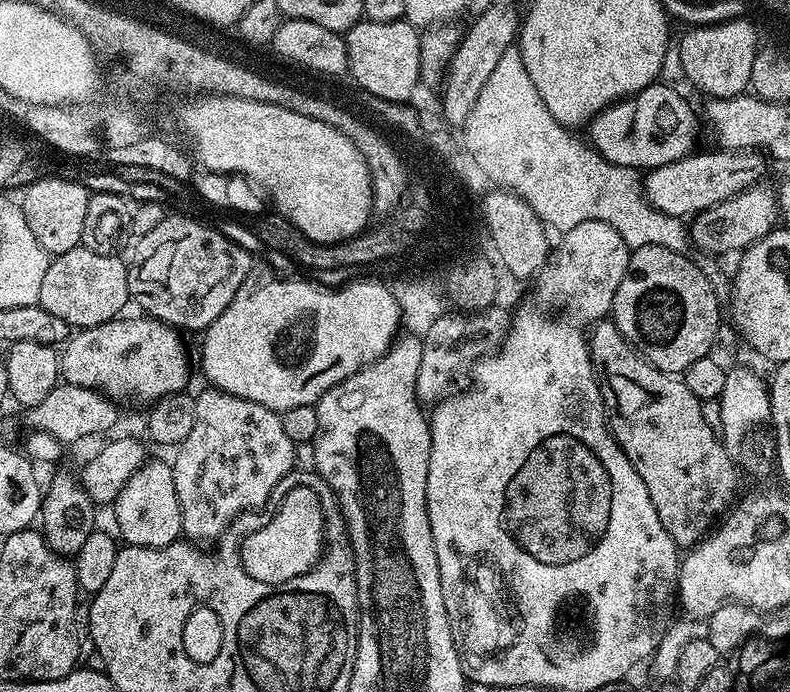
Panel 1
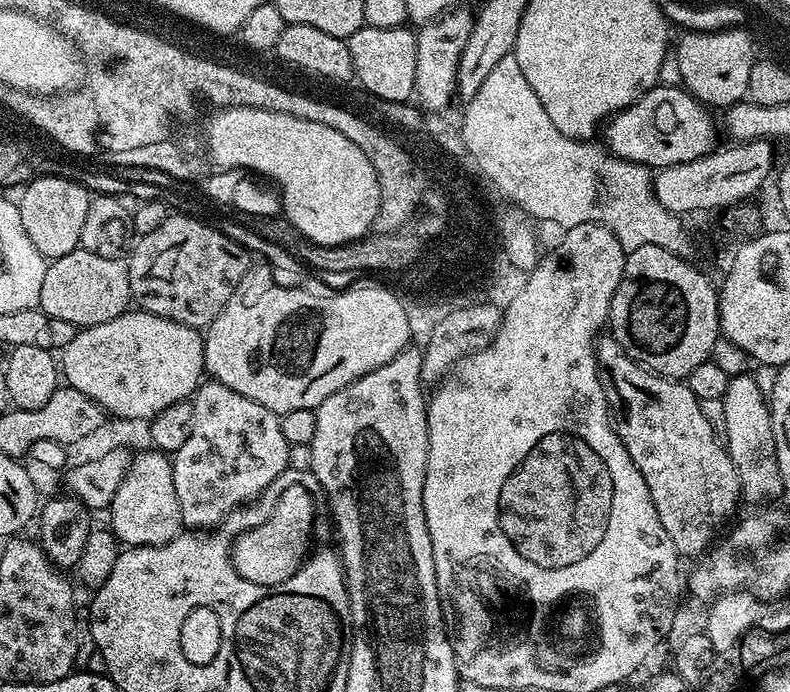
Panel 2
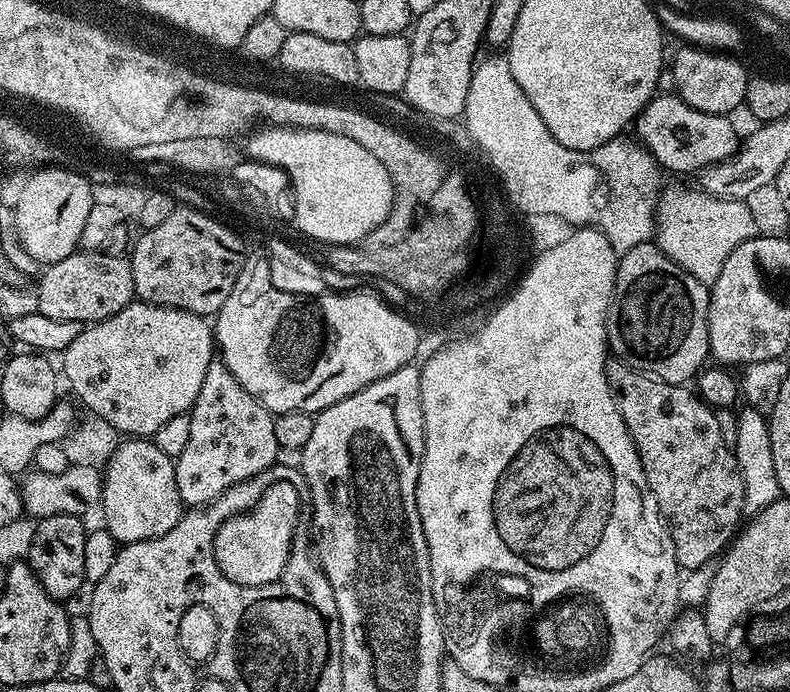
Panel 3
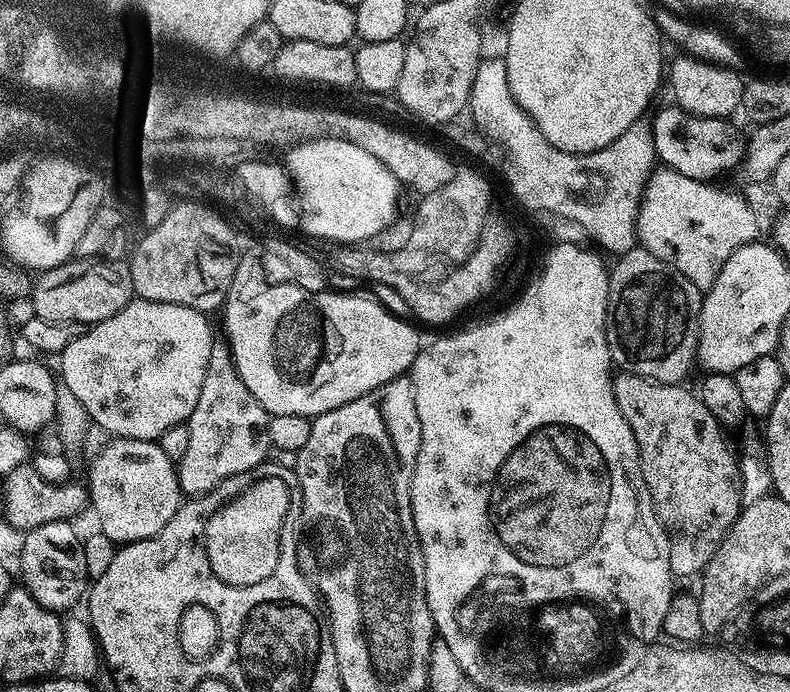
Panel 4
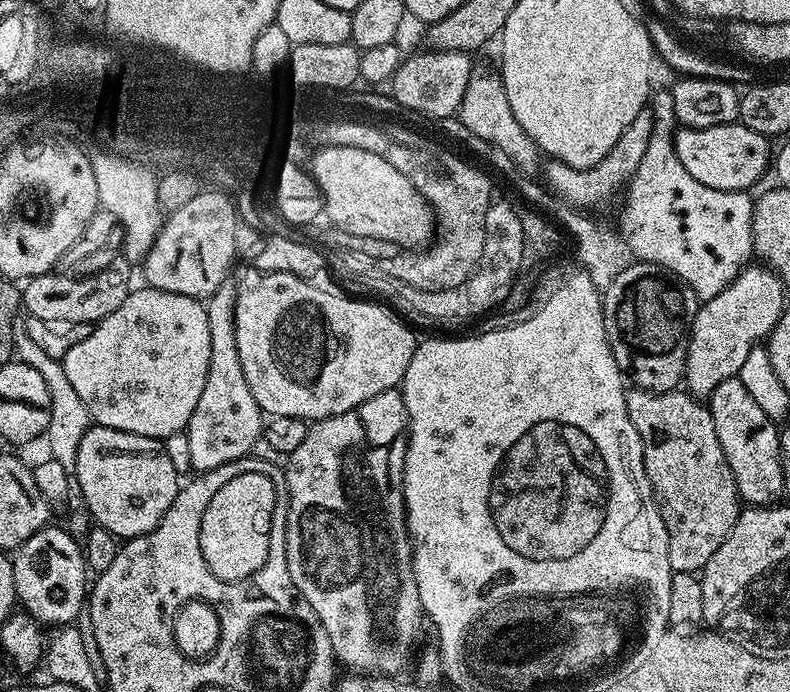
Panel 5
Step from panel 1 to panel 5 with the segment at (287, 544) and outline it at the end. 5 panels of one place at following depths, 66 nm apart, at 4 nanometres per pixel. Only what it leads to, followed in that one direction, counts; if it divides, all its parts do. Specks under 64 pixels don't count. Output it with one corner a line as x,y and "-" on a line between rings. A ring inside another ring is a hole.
250,464
244,472
221,483
216,493
205,503
197,525
198,546
202,546
202,558
206,558
206,565
210,566
214,578
248,582
266,562
270,550
270,532
276,516
276,490
278,484
271,480
271,473
264,473
260,464

